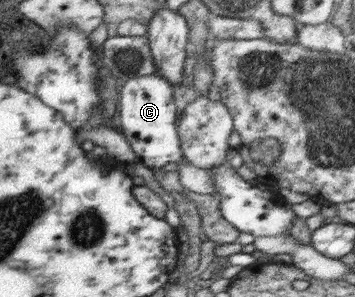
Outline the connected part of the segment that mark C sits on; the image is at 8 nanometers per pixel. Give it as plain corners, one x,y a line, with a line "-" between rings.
158,73
126,80
120,91
116,122
129,141
137,161
151,170
177,171
191,165
182,152
178,135
175,88

